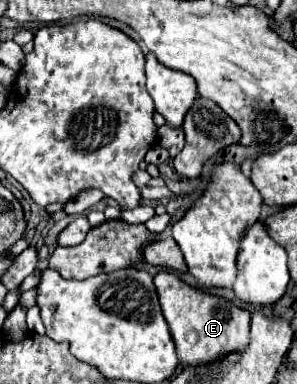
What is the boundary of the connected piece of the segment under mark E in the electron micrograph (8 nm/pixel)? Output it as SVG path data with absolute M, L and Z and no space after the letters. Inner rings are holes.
M157 272L153 282L157 286L163 316L171 328L177 346L177 356L183 366L209 364L225 352L243 350L243 346L249 344L249 310L243 310L221 296L213 296L203 290L191 288L175 272Z

